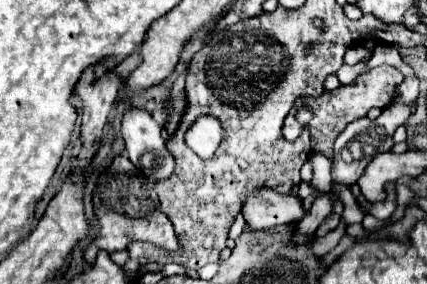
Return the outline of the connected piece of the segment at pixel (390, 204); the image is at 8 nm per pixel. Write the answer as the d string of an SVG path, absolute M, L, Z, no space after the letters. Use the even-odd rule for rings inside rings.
M387 184L385 188L387 188L387 202L383 202L383 204L369 204L367 200L361 200L361 204L369 210L369 214L373 214L379 220L387 220L393 214L393 210L395 210L395 190L393 190L393 184Z

